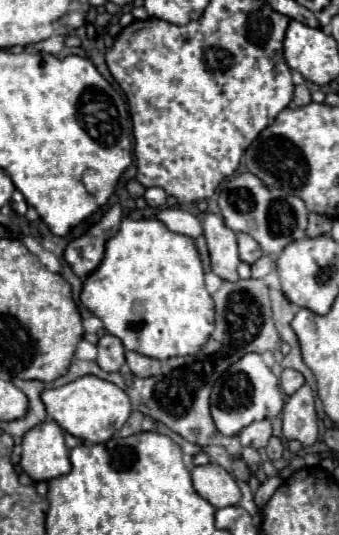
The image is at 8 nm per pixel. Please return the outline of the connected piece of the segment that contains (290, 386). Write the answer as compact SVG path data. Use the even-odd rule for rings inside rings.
M287 368L287 370L283 370L283 374L281 374L281 388L285 390L287 396L291 396L293 392L297 392L297 390L303 386L303 382L305 382L305 378L303 378L301 372L297 372L297 370Z

